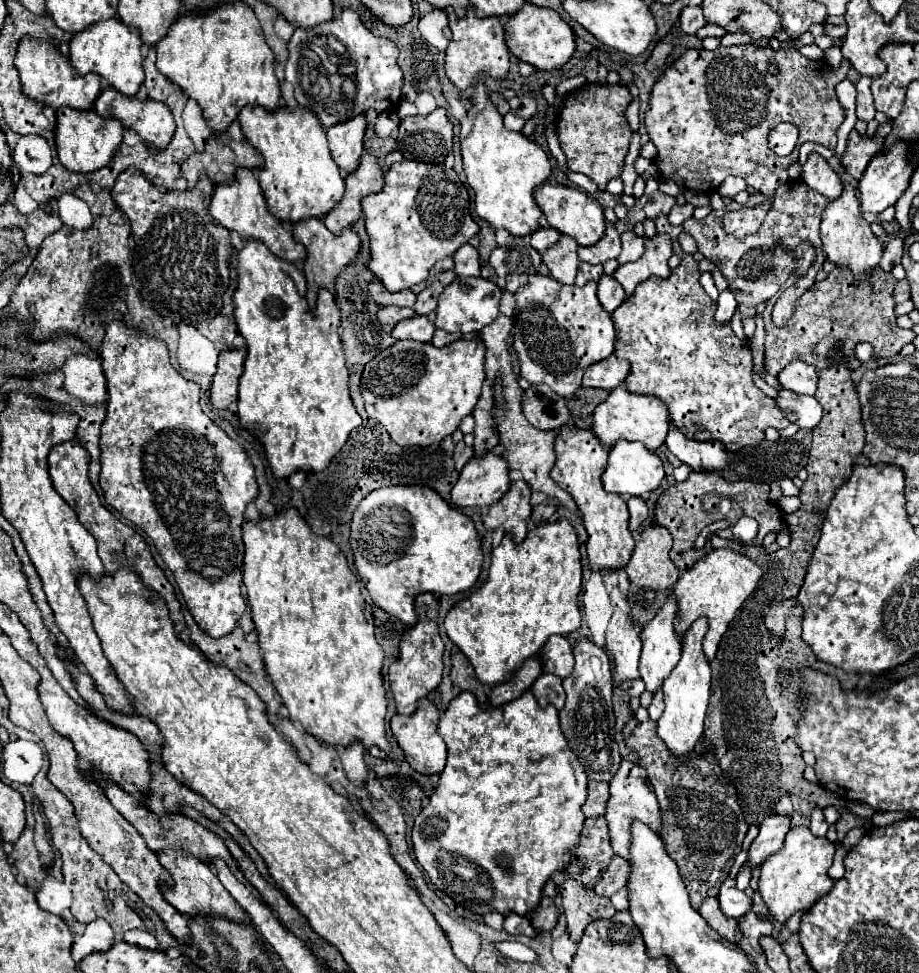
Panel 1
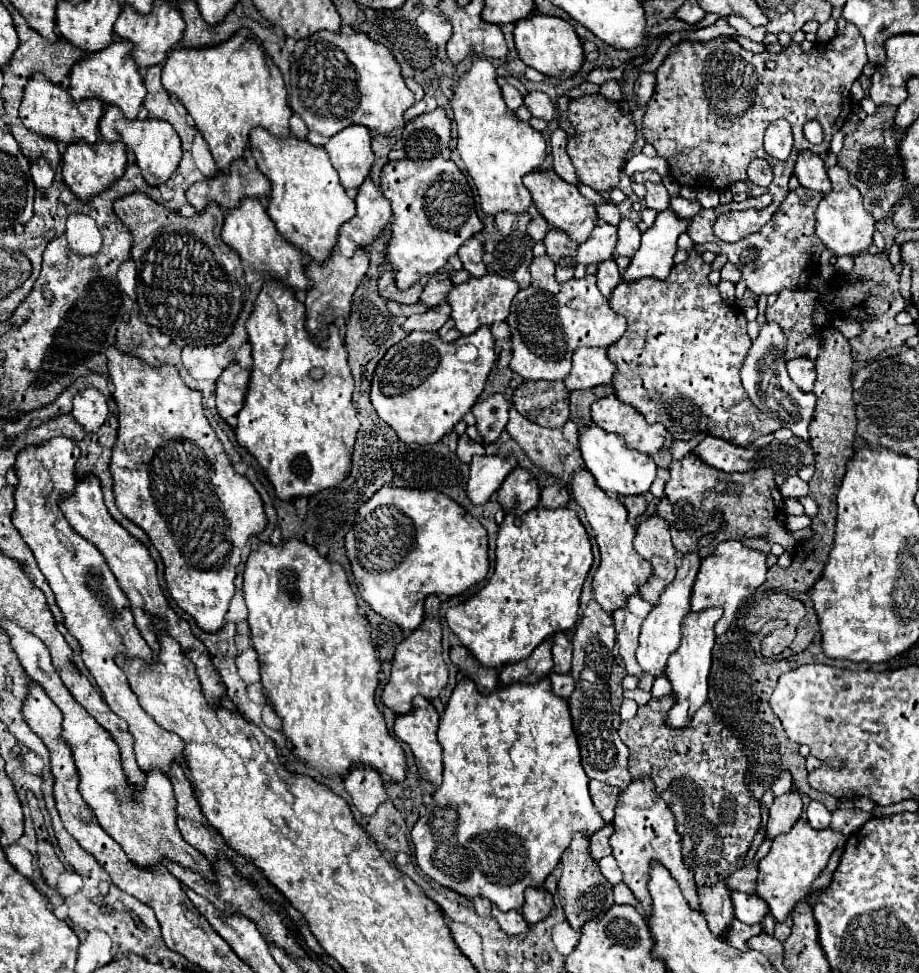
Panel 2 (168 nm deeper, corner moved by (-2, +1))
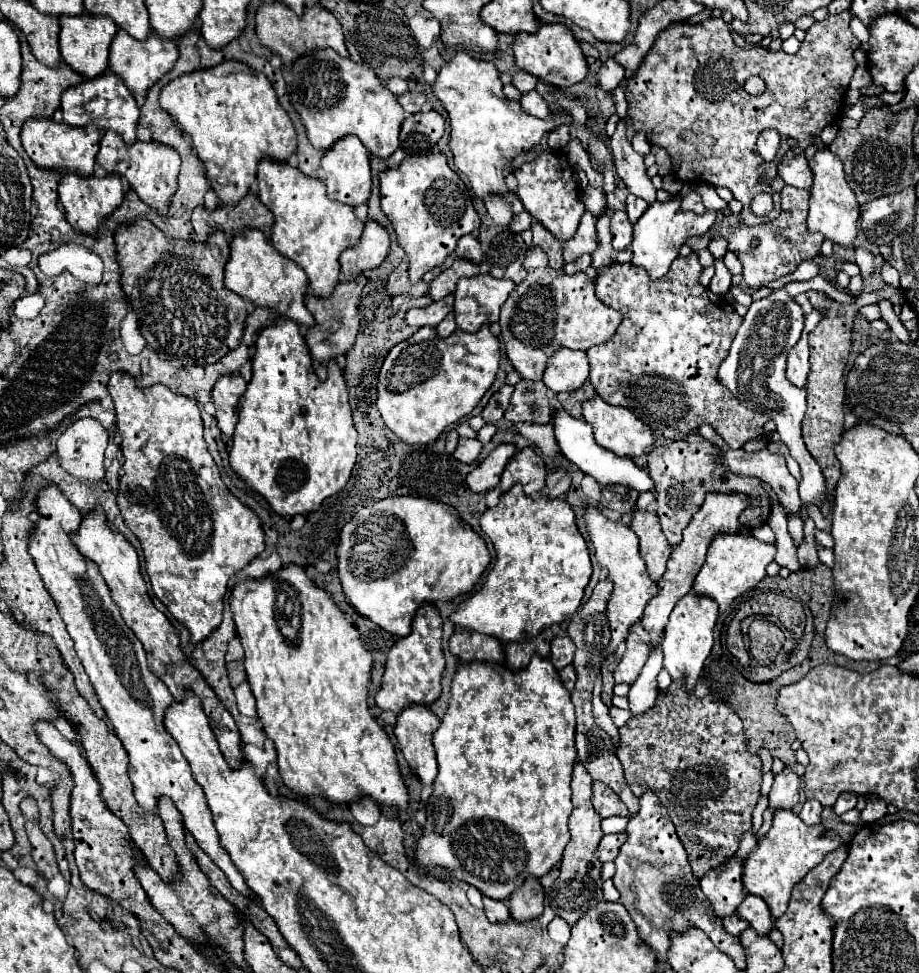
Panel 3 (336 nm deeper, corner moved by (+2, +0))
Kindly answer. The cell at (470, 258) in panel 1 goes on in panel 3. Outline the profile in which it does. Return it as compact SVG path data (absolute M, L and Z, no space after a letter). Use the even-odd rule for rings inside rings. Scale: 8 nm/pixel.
M464 235L456 245L456 255L462 259L468 259L472 263L480 263L482 261L482 249L480 249L478 239L474 235Z

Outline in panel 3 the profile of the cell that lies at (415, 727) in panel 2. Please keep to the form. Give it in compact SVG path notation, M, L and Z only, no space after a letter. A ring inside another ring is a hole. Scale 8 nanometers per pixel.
M422 705L406 707L394 725L394 735L410 769L422 785L432 785L438 773L432 733L440 727L440 719Z

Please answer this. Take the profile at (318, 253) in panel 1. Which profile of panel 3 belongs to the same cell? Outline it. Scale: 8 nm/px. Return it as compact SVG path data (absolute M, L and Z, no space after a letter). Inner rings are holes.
M358 277L356 281L352 283L340 283L332 297L328 299L320 299L320 297L306 297L306 307L308 311L314 315L316 319L316 327L308 333L308 347L312 349L312 357L314 357L314 369L316 369L316 375L320 381L326 379L326 365L328 361L336 359L338 355L346 355L352 347L354 347L354 339L358 335L358 329L360 329L360 311L358 311L358 305L360 305L360 295L362 295L362 289L366 285L366 277Z

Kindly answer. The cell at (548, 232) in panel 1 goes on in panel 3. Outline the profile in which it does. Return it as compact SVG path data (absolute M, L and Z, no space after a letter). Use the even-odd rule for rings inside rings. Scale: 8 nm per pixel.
M522 211L522 213L518 213L518 215L512 217L510 231L514 231L514 233L526 231L526 229L530 229L530 223L532 223L532 215L528 211Z

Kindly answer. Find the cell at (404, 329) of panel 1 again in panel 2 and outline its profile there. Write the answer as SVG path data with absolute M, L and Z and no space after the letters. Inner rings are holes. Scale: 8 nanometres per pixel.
M446 302L426 310L424 314L414 314L410 316L406 322L404 322L404 330L406 332L414 332L414 330L420 330L420 332L438 332L442 328L442 324L450 318L450 306Z

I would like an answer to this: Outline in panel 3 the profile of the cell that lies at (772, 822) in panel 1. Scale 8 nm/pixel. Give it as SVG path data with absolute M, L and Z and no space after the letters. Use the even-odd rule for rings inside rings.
M784 767L782 773L774 777L770 789L770 807L772 809L792 809L798 803L800 795L800 775L792 767Z

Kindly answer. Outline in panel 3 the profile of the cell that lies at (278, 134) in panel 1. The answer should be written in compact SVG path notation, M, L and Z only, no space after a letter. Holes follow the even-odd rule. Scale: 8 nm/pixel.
M272 159L260 161L258 167L258 197L274 215L272 245L286 259L300 265L308 277L308 287L316 297L330 297L340 283L338 257L348 247L358 245L364 223L360 223L350 205L330 201L320 179L306 177L288 163Z

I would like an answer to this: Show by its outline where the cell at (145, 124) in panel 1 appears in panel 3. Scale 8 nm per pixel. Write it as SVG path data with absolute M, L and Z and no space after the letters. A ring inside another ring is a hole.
M104 133L96 161L106 173L124 177L130 183L132 191L160 217L168 217L168 205L178 189L178 171L180 171L180 157L172 147L160 143L142 143L142 141L126 145L116 133Z

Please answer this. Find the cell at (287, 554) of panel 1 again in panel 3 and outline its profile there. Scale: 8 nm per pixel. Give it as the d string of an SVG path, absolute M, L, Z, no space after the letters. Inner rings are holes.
M288 565L272 575L268 575L266 579L248 579L248 581L240 581L232 595L230 595L230 609L232 609L232 619L236 623L236 633L242 641L244 647L244 667L246 667L246 679L248 685L252 689L252 695L256 697L256 709L258 709L258 719L264 725L264 733L266 737L270 737L274 741L276 753L278 753L278 769L280 769L280 777L284 781L284 785L288 789L292 789L296 795L300 797L326 797L336 805L350 805L362 797L370 797L376 805L380 807L392 807L396 811L406 811L408 807L408 793L404 787L404 781L400 777L398 771L398 763L396 763L396 753L394 753L394 745L390 741L390 737L386 735L386 731L376 723L376 719L370 715L368 711L368 683L370 683L370 669L372 669L372 655L364 649L362 641L360 641L360 633L358 629L344 617L344 613L336 607L336 603L332 601L330 593L326 593L324 589L318 589L304 573L302 567L298 565Z

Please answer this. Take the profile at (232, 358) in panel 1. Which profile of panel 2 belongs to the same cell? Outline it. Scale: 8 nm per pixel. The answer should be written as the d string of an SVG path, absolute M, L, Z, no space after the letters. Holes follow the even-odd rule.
M232 362L220 374L216 382L216 410L224 420L240 412L248 388L248 378L250 378L250 370L242 368L238 362Z

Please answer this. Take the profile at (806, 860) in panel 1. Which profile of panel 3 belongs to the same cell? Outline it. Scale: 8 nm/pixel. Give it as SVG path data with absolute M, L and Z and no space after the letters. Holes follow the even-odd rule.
M788 809L774 811L774 823L770 831L758 839L758 845L744 861L744 871L742 871L744 889L752 895L762 897L768 903L772 917L778 919L786 911L794 885L800 883L800 879L810 869L822 863L826 853L838 849L840 845L842 839L838 837L836 831L826 829L824 825L806 825L794 811Z

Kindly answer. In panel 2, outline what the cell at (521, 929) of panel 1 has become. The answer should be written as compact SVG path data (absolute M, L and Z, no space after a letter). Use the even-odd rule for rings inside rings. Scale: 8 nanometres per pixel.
M492 906L492 914L496 918L496 922L500 924L500 928L508 934L508 936L518 936L528 932L528 922L524 920L524 916L518 910L508 910L508 912L500 912L498 908Z

